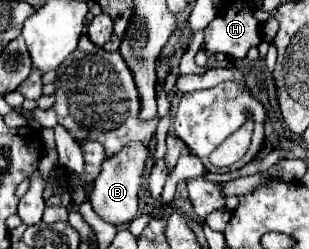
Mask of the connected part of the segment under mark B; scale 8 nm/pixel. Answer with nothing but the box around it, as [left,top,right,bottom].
[90,142,150,226]

